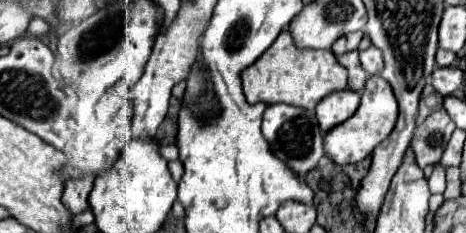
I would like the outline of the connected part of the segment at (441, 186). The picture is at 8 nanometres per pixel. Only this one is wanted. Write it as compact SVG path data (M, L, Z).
M434 167L434 173L428 179L428 185L430 185L430 193L444 193L444 189L446 189L446 173L444 173L444 169Z

